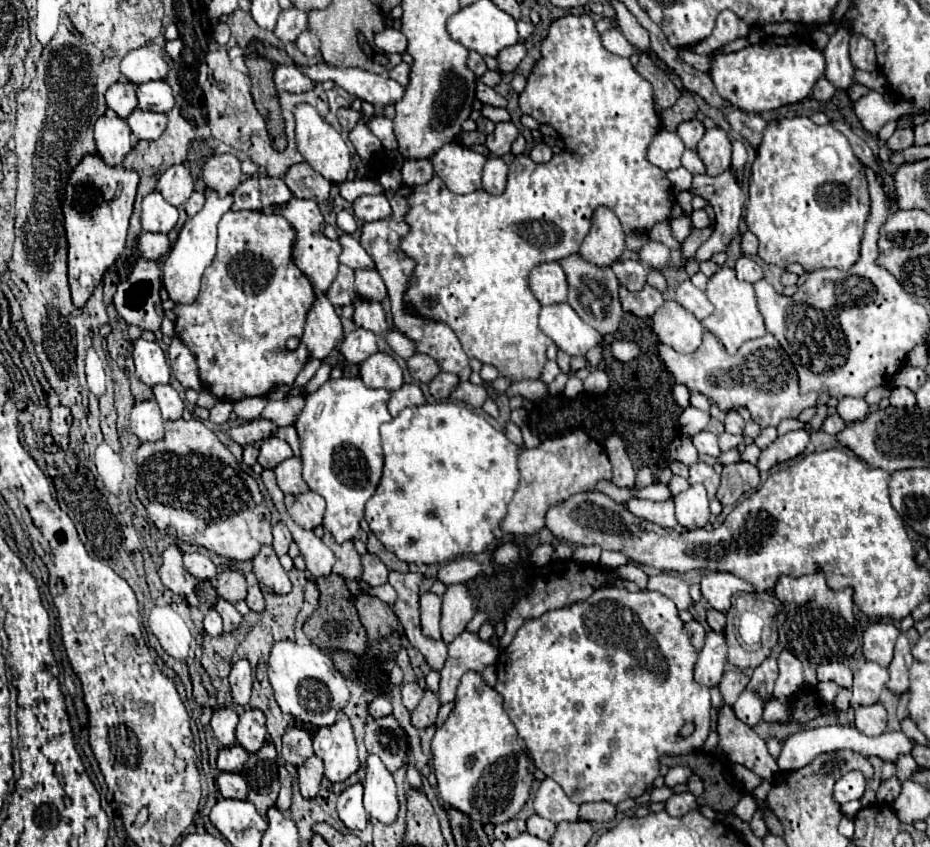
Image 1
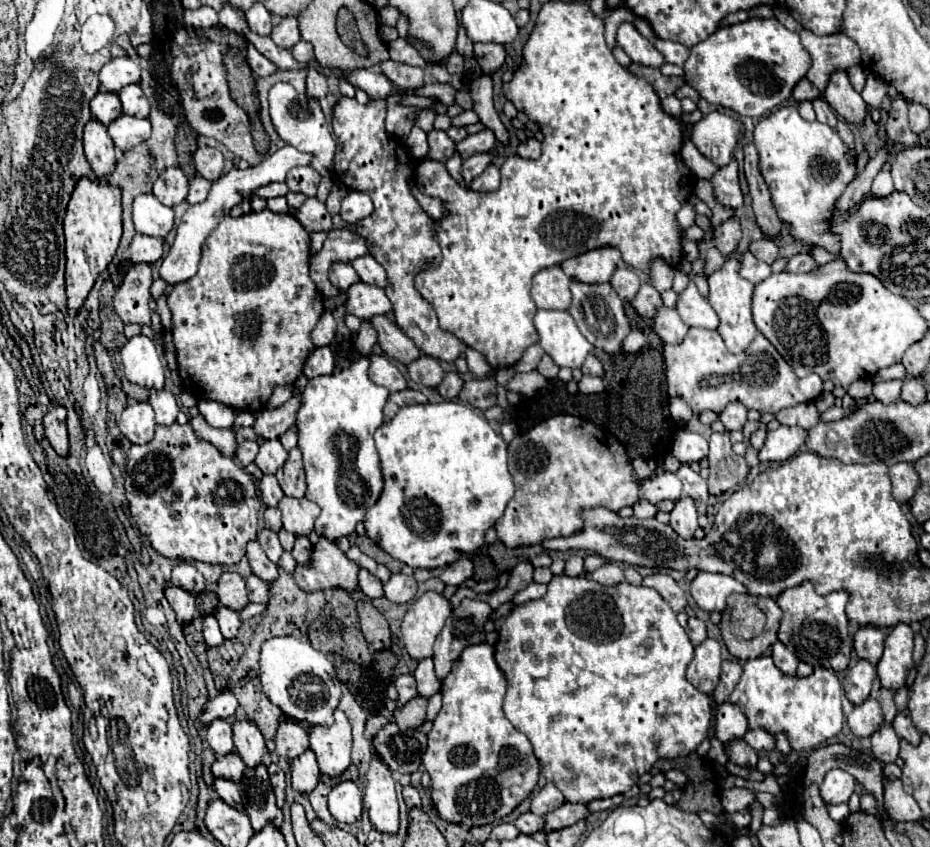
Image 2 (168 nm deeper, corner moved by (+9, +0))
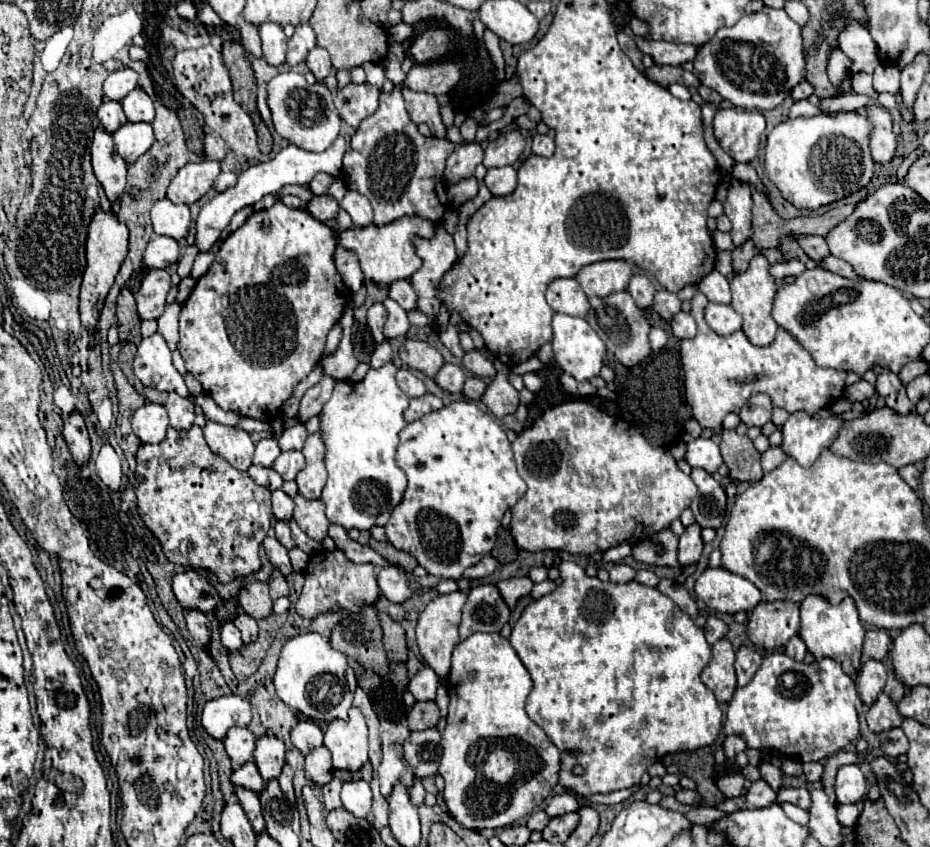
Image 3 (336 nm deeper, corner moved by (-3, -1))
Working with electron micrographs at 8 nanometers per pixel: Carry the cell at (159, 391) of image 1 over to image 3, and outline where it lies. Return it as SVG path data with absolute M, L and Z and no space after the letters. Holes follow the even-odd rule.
M174 391L168 395L166 411L170 415L170 427L174 429L190 429L194 421L194 403L186 397L176 395Z

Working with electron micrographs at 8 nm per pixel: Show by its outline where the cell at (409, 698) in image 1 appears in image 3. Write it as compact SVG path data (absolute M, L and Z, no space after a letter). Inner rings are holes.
M424 667L422 671L418 671L408 683L408 691L414 695L416 701L434 699L436 687L438 687L438 675L430 667Z

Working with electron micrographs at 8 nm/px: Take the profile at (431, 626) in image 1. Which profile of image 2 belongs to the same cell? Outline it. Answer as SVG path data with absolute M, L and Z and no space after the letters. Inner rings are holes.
M426 592L412 602L402 620L402 640L414 660L432 658L434 640L450 614L450 600L438 592Z

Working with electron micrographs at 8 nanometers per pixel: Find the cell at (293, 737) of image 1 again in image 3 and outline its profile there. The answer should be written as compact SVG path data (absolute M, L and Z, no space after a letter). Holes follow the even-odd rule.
M300 721L292 729L292 745L302 755L308 755L312 749L322 745L322 731L320 731L320 727L314 725L312 721Z

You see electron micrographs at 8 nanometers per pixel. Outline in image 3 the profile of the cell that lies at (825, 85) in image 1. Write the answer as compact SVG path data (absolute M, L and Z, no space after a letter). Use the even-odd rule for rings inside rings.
M802 81L798 83L794 89L792 89L792 97L798 101L798 99L808 99L810 95L814 93L814 87L808 83L808 81Z

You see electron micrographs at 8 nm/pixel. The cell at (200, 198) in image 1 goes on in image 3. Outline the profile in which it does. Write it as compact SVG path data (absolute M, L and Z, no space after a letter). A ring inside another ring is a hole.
M222 171L220 175L218 175L218 179L216 179L216 183L214 183L214 191L216 193L220 193L220 191L226 191L228 187L232 187L232 185L236 185L236 173L230 173L230 171Z

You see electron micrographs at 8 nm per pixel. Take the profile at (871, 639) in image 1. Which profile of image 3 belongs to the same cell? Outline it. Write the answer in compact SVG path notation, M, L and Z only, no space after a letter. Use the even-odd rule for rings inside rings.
M872 629L866 633L866 639L864 639L864 655L868 655L870 659L882 661L890 651L890 643L892 639L886 629Z

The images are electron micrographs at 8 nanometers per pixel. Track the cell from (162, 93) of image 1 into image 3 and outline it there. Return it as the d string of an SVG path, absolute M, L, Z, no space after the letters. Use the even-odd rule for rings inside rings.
M136 87L134 91L130 91L124 97L122 107L124 107L124 113L126 113L128 121L146 121L146 123L152 123L154 121L152 99L140 87Z

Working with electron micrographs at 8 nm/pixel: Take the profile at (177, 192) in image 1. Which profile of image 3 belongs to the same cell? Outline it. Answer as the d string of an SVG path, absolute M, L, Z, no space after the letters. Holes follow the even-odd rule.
M204 159L200 163L188 163L172 179L166 197L172 203L192 205L212 189L212 183L218 173L220 173L220 163L212 159Z

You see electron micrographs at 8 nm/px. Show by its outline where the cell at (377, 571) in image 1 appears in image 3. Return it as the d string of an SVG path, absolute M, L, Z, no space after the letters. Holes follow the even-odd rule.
M396 565L378 571L378 587L382 595L392 603L402 603L412 597L412 591L408 591L408 575Z

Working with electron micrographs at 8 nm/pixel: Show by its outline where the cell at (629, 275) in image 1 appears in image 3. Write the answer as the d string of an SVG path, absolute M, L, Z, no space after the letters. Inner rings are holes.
M634 275L630 279L630 285L628 285L628 293L632 295L632 299L636 301L636 305L640 309L646 309L652 305L652 297L656 293L652 281L646 277L646 275Z

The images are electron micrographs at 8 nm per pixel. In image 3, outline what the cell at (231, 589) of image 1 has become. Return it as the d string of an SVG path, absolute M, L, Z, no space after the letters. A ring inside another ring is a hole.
M252 581L240 589L238 601L242 609L254 617L254 619L264 619L272 613L272 599L268 595L268 585L262 581Z

